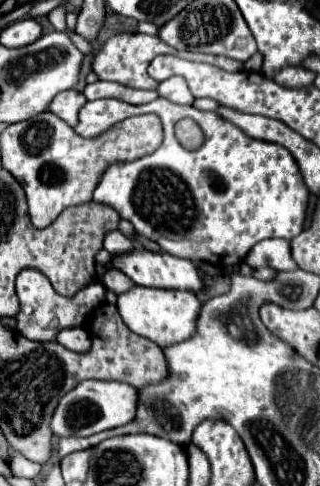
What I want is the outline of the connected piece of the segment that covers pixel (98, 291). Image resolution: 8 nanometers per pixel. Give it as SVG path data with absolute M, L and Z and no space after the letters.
M24 268L16 276L16 292L20 298L20 312L16 316L16 322L18 322L16 330L22 336L26 336L28 340L36 340L36 342L56 340L58 332L62 332L66 328L82 326L86 316L106 300L106 288L100 282L92 282L88 288L80 290L74 298L64 298L52 288L48 278L34 268Z

